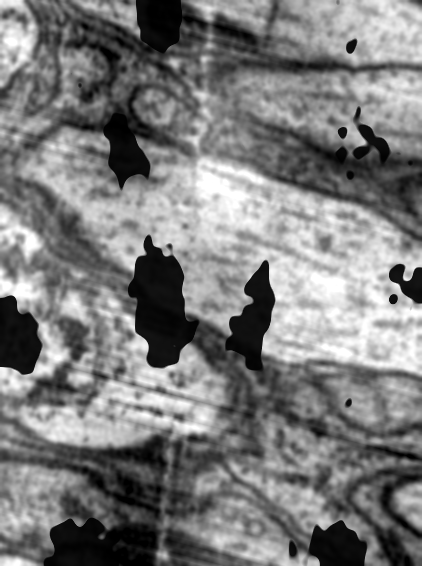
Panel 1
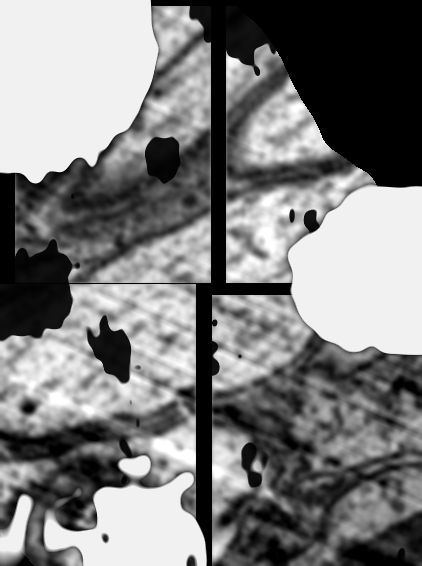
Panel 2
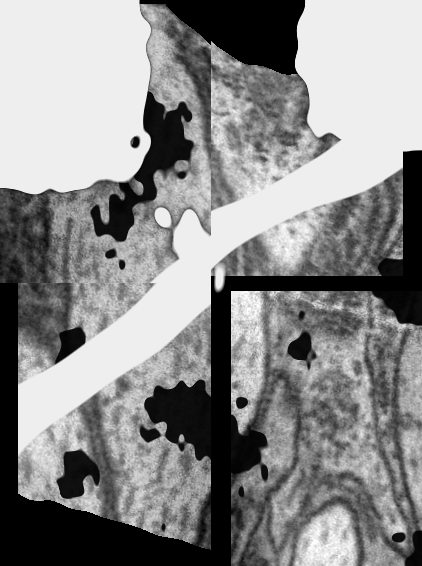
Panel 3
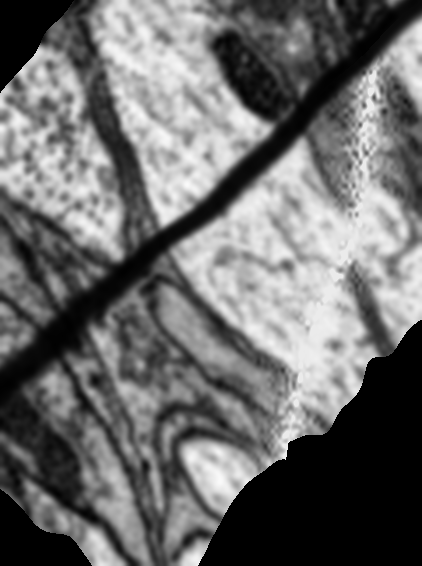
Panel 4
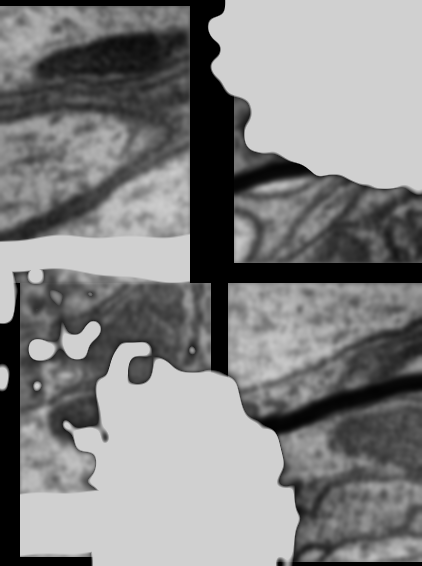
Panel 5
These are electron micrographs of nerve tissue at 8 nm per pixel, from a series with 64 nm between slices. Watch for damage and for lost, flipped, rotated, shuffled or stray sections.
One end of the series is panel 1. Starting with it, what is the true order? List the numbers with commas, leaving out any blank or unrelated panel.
1, 2, 3, 4, 5

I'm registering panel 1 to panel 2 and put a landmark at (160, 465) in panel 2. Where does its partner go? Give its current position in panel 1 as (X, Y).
(121, 352)

